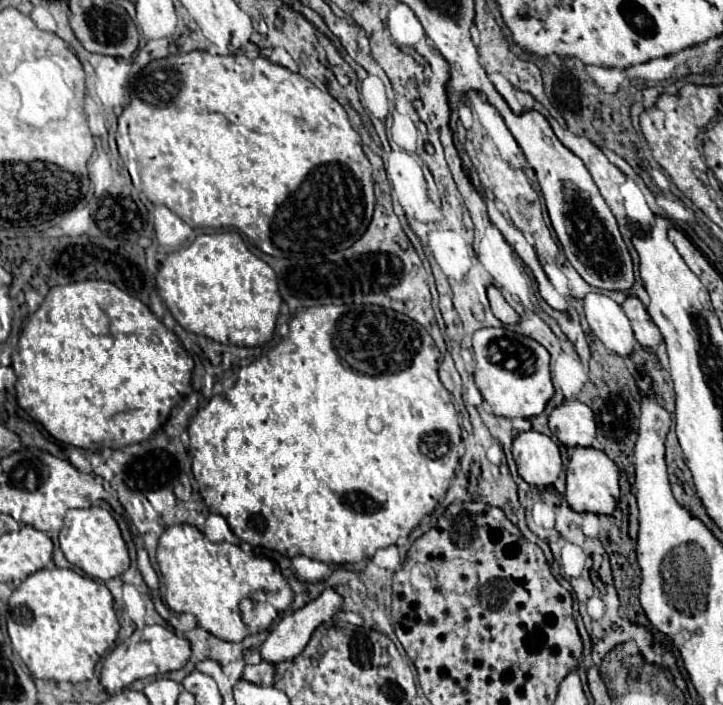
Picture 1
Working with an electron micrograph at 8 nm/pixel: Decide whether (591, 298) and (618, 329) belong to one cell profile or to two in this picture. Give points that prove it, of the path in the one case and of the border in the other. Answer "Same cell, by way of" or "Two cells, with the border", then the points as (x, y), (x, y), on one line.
Same cell, by way of (618, 326)

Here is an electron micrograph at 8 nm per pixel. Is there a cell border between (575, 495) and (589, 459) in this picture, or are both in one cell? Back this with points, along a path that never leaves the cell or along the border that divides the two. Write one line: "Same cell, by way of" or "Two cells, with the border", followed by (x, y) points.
Same cell, by way of (589, 480)

